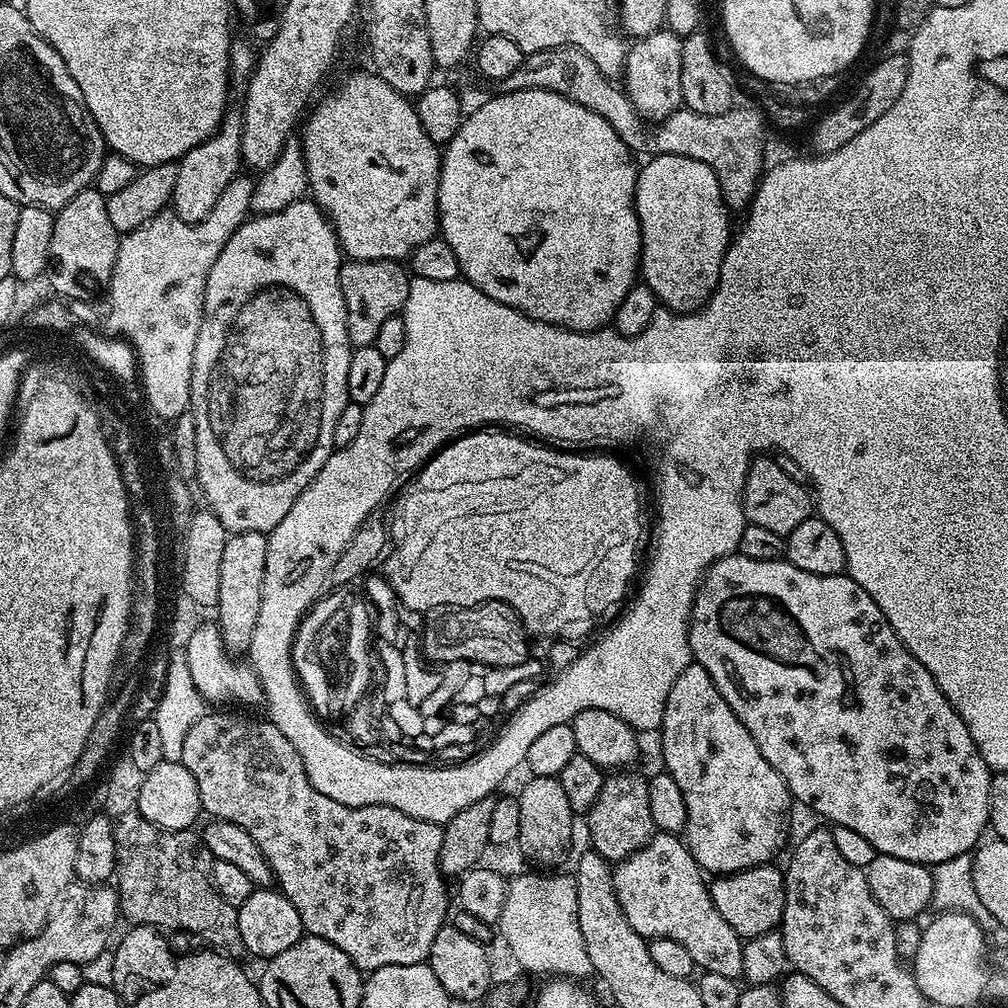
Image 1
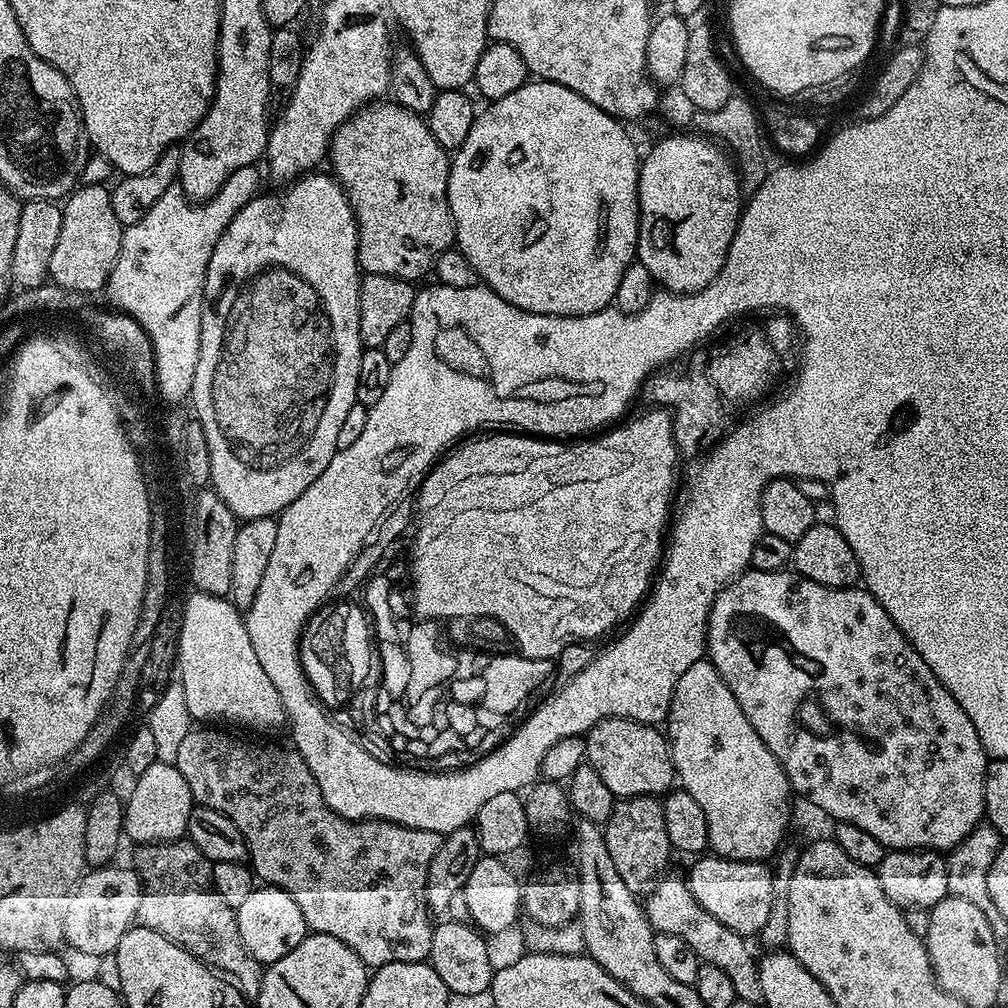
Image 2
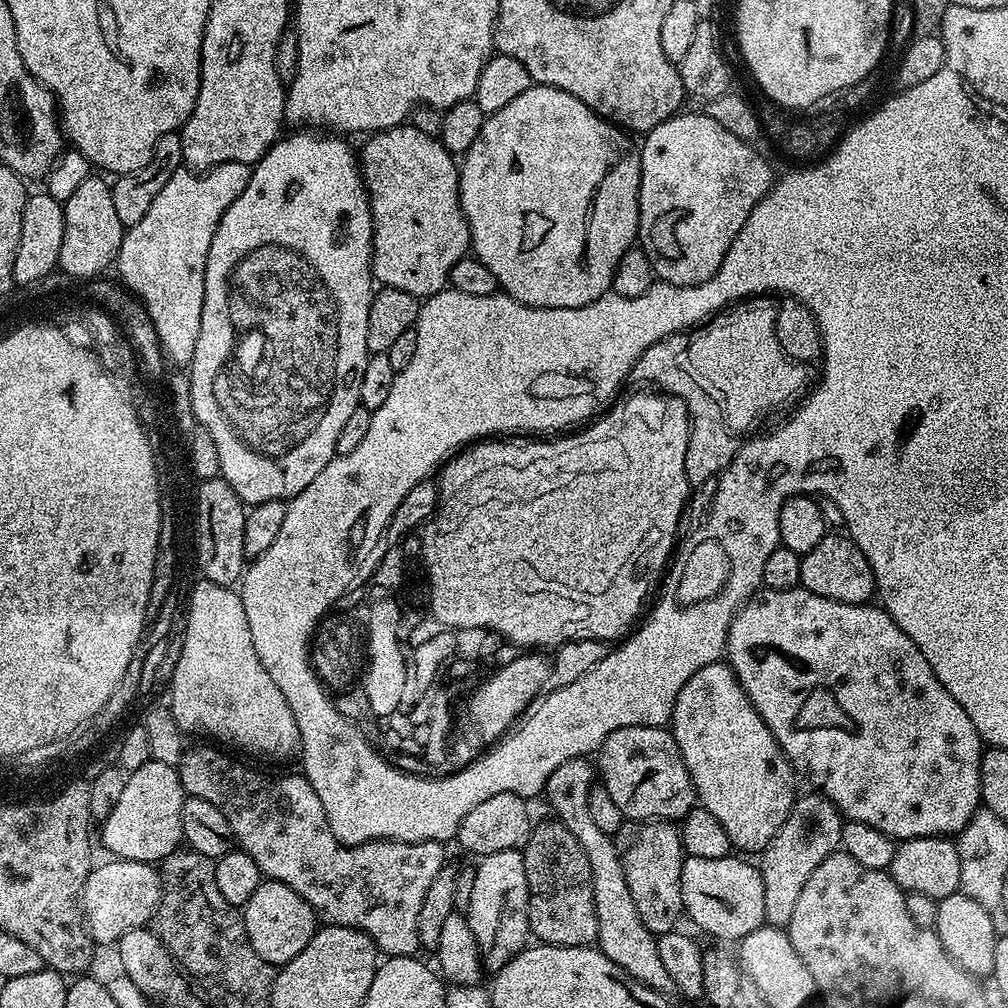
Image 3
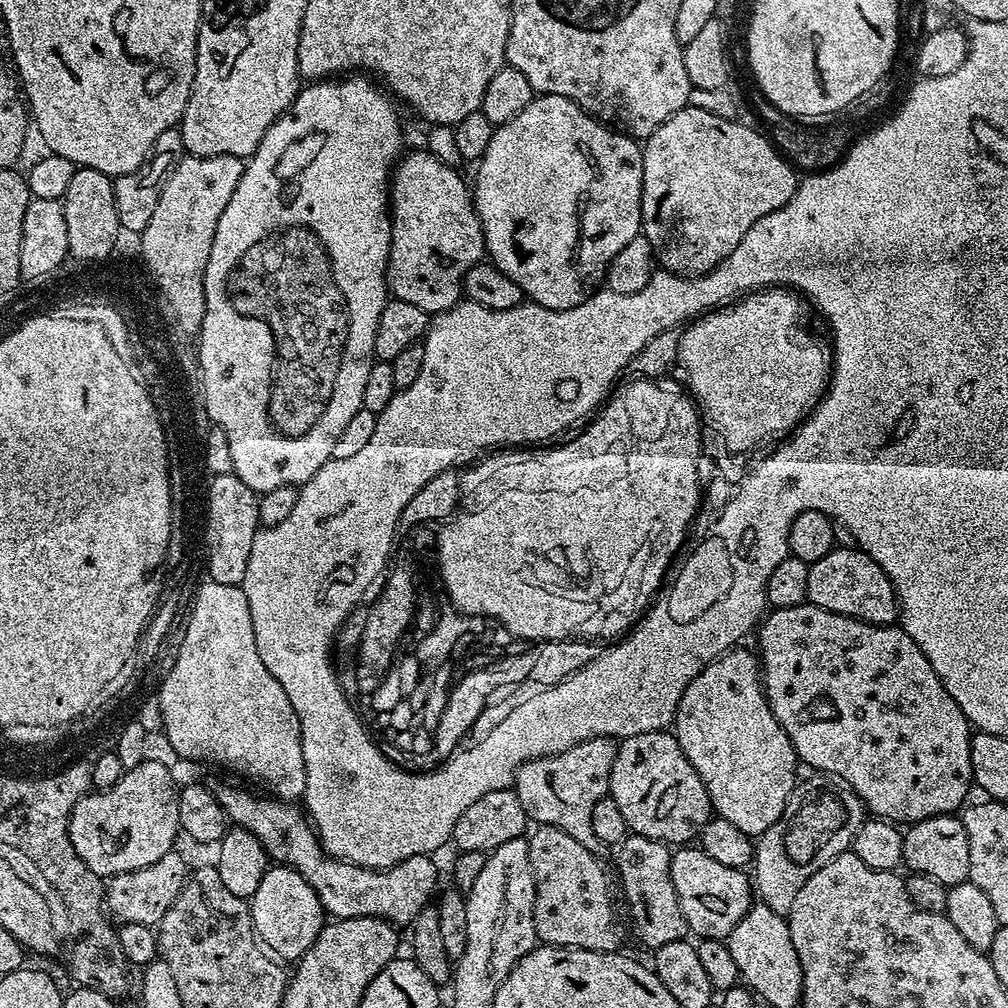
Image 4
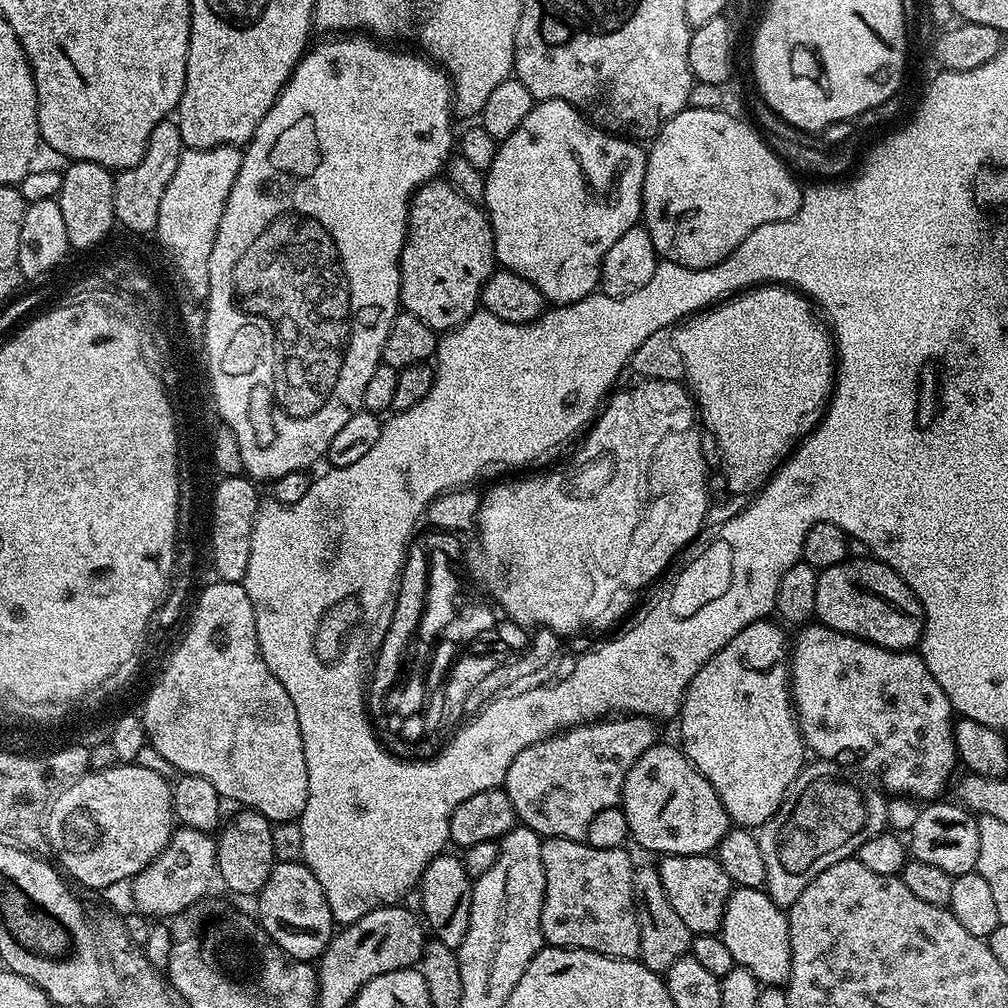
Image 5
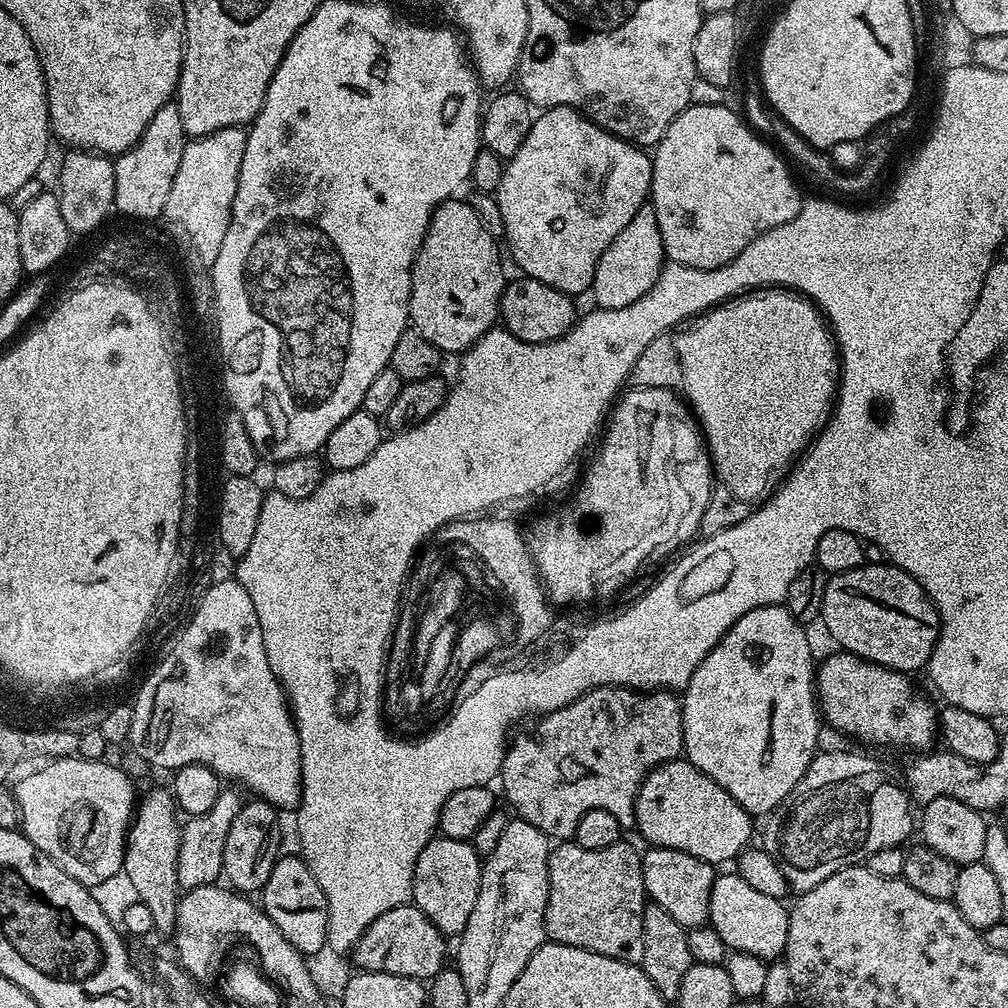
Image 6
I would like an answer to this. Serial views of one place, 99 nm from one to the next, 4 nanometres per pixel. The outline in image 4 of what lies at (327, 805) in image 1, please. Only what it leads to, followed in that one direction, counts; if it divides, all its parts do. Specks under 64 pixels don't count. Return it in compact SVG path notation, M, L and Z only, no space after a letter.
M217 787L215 794L224 815L235 827L245 828L250 834L254 834L254 838L262 842L269 857L277 865L294 869L298 874L302 874L302 878L306 878L306 882L310 882L310 886L314 886L324 911L329 917L345 920L351 916L376 916L379 920L386 920L393 926L401 926L400 924L408 926L411 925L412 919L431 901L428 899L431 898L432 891L436 888L436 864L432 861L435 859L431 855L406 858L389 868L360 868L357 864L346 864L342 860L335 860L329 856L320 844L315 827L295 803L281 802L268 794L255 796L254 793L247 792L244 788Z

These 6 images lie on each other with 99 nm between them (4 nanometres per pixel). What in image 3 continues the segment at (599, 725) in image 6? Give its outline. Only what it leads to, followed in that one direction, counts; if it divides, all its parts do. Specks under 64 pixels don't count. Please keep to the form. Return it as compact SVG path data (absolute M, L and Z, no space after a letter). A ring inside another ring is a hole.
M587 759L562 762L554 774L550 774L544 784L543 795L548 795L548 804L557 821L574 834L576 841L582 846L592 871L594 886L594 910L598 918L598 934L595 943L602 954L610 958L626 974L633 976L655 992L665 994L673 991L670 976L662 967L662 958L658 955L656 937L638 918L638 910L634 910L634 898L630 898L630 886L626 886L626 878L622 874L622 862L616 849L613 837L606 835L598 826L594 826L594 818L590 818L590 802L588 795L594 787L594 768L588 765ZM593 776L593 780L592 780Z

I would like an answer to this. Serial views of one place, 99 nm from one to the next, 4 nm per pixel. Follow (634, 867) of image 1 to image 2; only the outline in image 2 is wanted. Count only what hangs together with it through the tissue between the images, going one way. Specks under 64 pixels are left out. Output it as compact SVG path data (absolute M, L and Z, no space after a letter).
M667 876L657 880L650 894L643 897L642 907L648 923L656 932L675 934L677 938L682 938L694 949L694 954L698 954L701 962L718 966L718 970L725 972L730 982L734 982L737 1000L745 1000L753 1006L759 1005L764 995L760 985L758 960L755 955L752 957L748 949L749 941L734 930L722 926L714 914L706 914L706 910L698 906L698 898L694 898L689 890L687 879Z

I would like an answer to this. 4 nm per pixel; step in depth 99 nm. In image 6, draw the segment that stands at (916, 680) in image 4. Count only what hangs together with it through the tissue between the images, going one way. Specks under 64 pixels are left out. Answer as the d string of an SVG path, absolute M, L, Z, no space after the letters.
M836 650L833 656L828 656L824 661L819 661L818 671L816 673L816 695L818 697L818 708L822 713L823 719L828 720L840 732L845 732L848 736L857 736L864 744L886 744L888 746L895 745L898 748L916 748L912 750L928 750L933 747L932 739L938 736L938 708L932 705L918 689L912 685L913 677L903 672L895 672L892 668L883 668L880 664L871 664L869 660L863 660L861 656L855 656L853 652L845 652Z

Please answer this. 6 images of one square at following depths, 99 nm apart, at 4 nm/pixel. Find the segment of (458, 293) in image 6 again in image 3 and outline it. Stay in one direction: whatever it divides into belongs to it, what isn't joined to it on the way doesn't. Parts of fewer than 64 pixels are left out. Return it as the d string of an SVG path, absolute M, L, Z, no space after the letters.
M408 122L398 128L387 128L385 132L369 135L365 140L368 141L365 142L364 149L358 152L358 163L364 187L368 190L368 205L372 208L372 275L375 283L386 288L397 288L417 298L427 298L435 292L443 292L449 287L448 275L450 270L454 270L454 262L469 255L472 243L468 224L464 220L464 211L460 208L460 170L457 157L445 150L437 137L422 134L422 130L412 127Z

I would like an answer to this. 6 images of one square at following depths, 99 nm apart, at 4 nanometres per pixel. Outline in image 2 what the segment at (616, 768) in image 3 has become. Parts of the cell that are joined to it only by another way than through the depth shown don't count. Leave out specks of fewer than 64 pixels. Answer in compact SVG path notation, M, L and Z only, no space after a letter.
M617 716L598 722L583 737L586 762L598 770L598 778L610 786L613 797L663 797L673 787L676 767L672 765L672 749L667 735L659 727L623 720Z

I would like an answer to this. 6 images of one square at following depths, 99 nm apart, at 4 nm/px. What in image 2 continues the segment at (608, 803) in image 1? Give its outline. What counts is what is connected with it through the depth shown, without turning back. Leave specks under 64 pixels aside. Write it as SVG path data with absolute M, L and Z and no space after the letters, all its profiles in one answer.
M630 796L613 803L610 818L602 826L606 850L610 850L610 858L618 869L618 875L637 894L647 893L661 879L668 859L674 856L670 838L666 838L663 809L663 803L655 796Z

